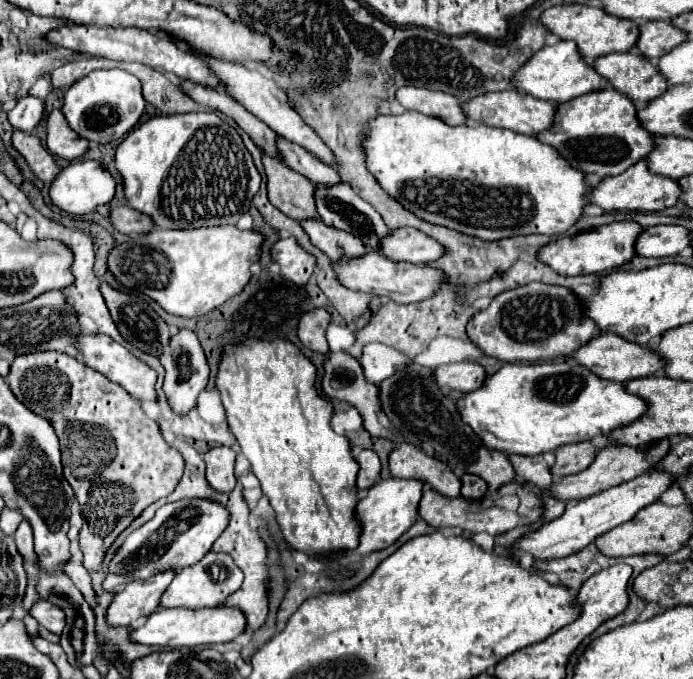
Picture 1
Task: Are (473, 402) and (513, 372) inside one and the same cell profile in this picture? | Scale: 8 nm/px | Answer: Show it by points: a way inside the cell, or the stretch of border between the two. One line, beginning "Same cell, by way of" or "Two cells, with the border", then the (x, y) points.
Same cell, by way of (495, 394)

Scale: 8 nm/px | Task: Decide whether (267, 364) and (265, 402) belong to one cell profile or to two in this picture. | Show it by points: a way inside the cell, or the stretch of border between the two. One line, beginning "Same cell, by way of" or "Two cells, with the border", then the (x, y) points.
Same cell, by way of (278, 382)

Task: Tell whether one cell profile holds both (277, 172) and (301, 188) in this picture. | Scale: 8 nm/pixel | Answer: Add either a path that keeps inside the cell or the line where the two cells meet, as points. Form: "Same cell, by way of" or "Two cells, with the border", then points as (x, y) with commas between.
Same cell, by way of (288, 184)

